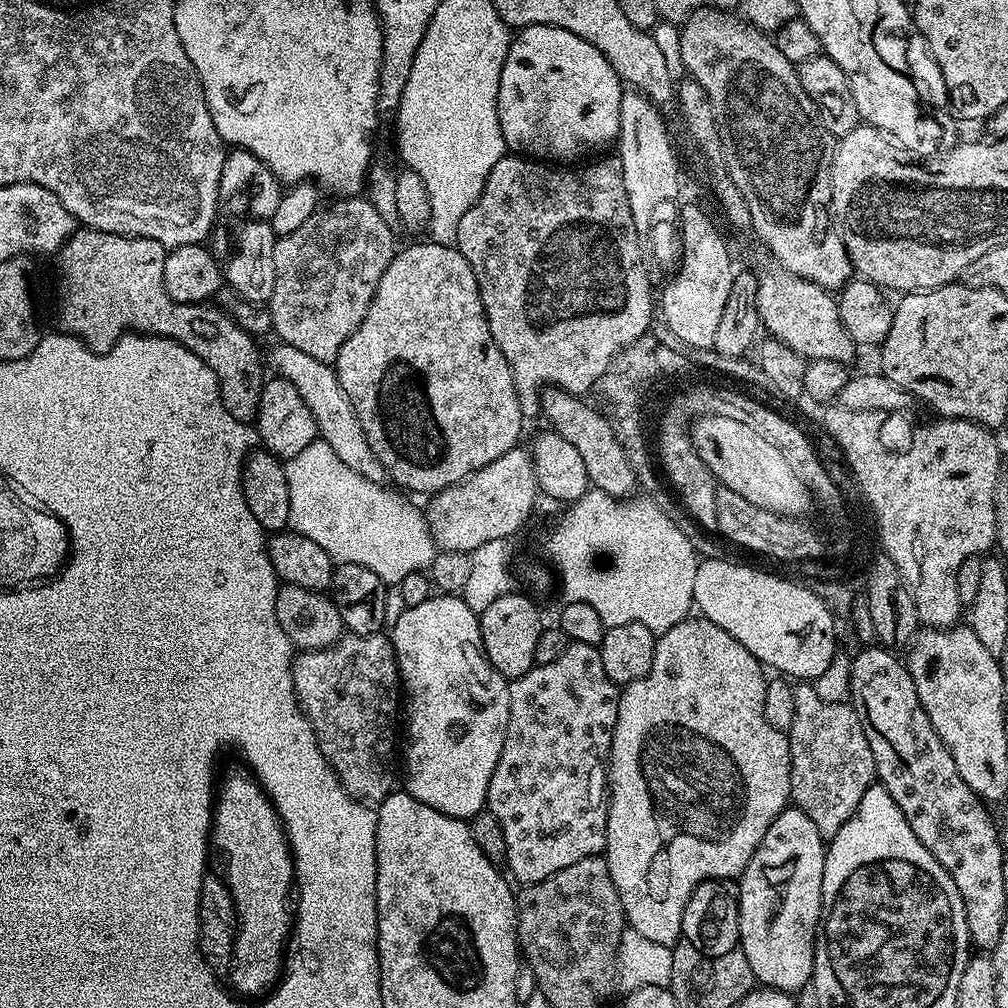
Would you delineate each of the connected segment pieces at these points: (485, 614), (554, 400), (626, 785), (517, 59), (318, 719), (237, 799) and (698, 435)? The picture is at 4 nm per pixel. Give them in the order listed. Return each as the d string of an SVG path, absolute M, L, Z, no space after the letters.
M519 590L507 592L502 598L494 598L486 610L479 614L482 646L486 658L491 662L492 668L498 670L505 680L517 680L526 674L536 664L534 650L538 646L540 633L544 631L545 621L540 621L540 608L528 596L523 596Z
M548 390L540 397L540 411L543 419L548 419L551 431L556 432L582 457L582 463L586 465L589 485L602 490L611 496L628 498L637 491L637 484L633 470L627 462L626 452L619 437L616 436L611 419L600 412L584 405L585 401L579 396L573 396L570 392Z
M685 618L670 630L659 633L654 662L650 670L642 678L623 685L618 702L618 722L612 739L612 753L608 756L608 787L610 795L606 801L608 806L608 847L606 859L610 878L614 878L614 886L618 890L618 898L622 902L622 910L627 927L638 930L642 938L650 938L650 942L658 942L669 946L681 939L683 930L683 911L690 894L703 880L732 882L743 876L754 850L766 838L766 830L789 807L792 787L790 786L790 746L787 735L781 729L770 726L766 722L766 686L768 680L765 665L742 646L722 626L714 626L714 622L703 618Z
M531 24L528 28L521 28L511 37L506 54L506 62L502 66L502 78L498 82L498 122L502 126L502 138L504 147L509 153L519 154L525 158L535 158L540 162L576 162L587 152L596 152L599 148L604 148L608 143L615 141L620 135L620 111L622 110L622 98L626 91L620 76L606 62L606 58L597 48L590 46L578 34L574 34L565 28L555 28L549 24Z
M375 632L369 636L353 636L351 634L341 635L329 648L317 648L315 650L304 650L292 661L292 681L296 691L296 701L300 703L300 709L304 711L304 716L310 722L310 726L316 735L318 746L326 758L328 765L334 770L334 774L340 780L340 785L344 787L353 800L361 802L379 802L394 790L395 782L398 780L398 756L392 751L396 748L396 711L402 708L402 685L400 683L400 669L396 667L396 655L392 649L392 641L387 635Z
M251 775L248 776L232 776L221 788L219 785L218 795L214 800L210 840L215 851L217 848L218 851L224 852L222 879L230 890L236 911L232 967L226 973L226 980L241 992L241 997L260 998L271 993L281 979L282 965L286 960L286 945L294 928L294 912L290 907L290 900L288 904L288 895L291 892L293 895L294 892L294 861L280 813L272 805L267 792Z
M700 414L691 421L690 435L694 450L698 450L702 462L706 462L706 466L712 471L712 475L723 487L740 494L747 502L761 507L762 510L768 510L779 516L807 517L808 507L814 504L813 493L794 474L789 463L782 458L781 452L770 446L770 443L766 442L756 431L748 429L742 422L736 422L734 419L724 417L721 414L715 414L715 416Z

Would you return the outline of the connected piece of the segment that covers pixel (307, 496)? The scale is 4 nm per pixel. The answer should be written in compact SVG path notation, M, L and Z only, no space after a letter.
M317 439L302 454L284 464L286 482L290 486L290 524L301 536L318 542L326 554L336 564L357 564L366 566L378 574L381 585L399 586L406 574L414 574L431 569L432 560L437 554L437 546L428 529L425 513L412 504L407 504L401 493L387 492L387 487L370 482L356 474L338 458L325 440Z

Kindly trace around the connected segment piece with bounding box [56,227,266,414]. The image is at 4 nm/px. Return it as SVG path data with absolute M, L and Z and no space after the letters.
M81 227L68 237L68 241L62 245L58 253L60 259L60 285L56 288L56 296L60 301L56 304L56 316L60 319L61 333L69 336L77 336L83 344L87 344L93 352L109 352L109 350L120 341L121 336L125 335L126 330L131 330L136 334L166 334L169 340L176 340L182 346L186 346L194 354L198 354L198 358L202 358L214 370L214 374L218 378L218 386L220 387L220 396L224 400L227 408L232 409L237 414L244 414L248 408L248 396L252 398L259 397L260 391L263 390L266 383L266 375L264 376L264 364L260 361L260 348L257 341L246 330L242 330L242 326L236 323L231 316L211 303L202 304L183 304L182 302L174 302L174 298L170 298L170 294L166 294L166 282L164 281L164 257L166 249L162 242L151 240L145 236L130 236L123 231L100 232L97 228Z

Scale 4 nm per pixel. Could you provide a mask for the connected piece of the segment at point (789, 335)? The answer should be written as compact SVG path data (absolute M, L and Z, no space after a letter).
M783 270L775 271L761 275L756 286L756 309L763 331L768 331L771 339L779 340L805 361L833 360L845 366L851 365L858 346L850 338L846 326L842 326L840 308L833 293Z

